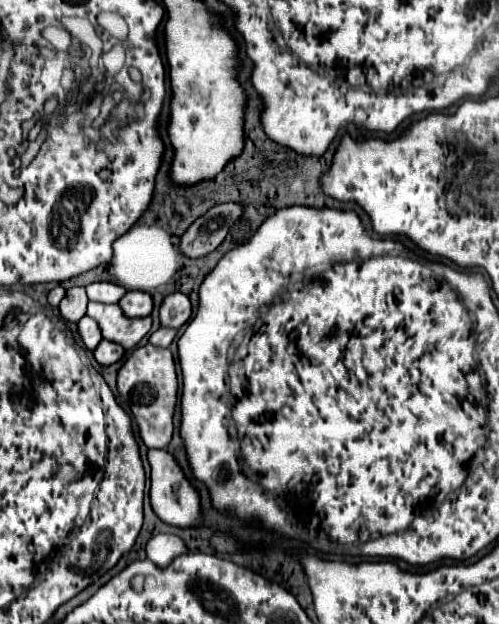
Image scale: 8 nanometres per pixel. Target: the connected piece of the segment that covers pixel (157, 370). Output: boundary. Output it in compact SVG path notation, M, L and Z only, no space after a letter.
M154 344L136 348L118 372L118 392L136 420L144 444L148 448L166 448L174 434L172 418L178 404L178 376L172 352Z

